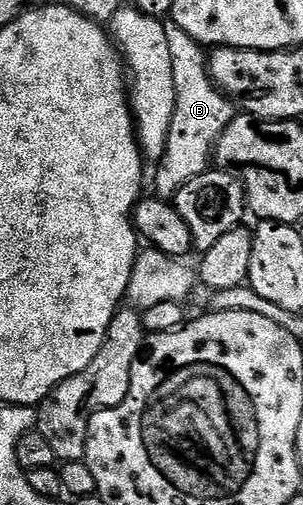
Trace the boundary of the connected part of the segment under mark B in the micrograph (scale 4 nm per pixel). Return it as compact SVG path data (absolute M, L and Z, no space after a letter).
M172 19L165 21L165 30L167 31L167 43L171 50L171 67L175 74L175 115L169 128L165 155L155 165L155 169L157 169L155 193L162 199L173 199L176 198L177 192L181 188L187 183L191 183L191 179L209 172L211 162L215 157L217 141L223 135L223 131L227 131L227 127L232 123L235 116L235 106L214 85L213 79L209 75L206 50L198 45L195 39L191 39L191 35L187 35L187 31L183 31L183 27L176 25Z

